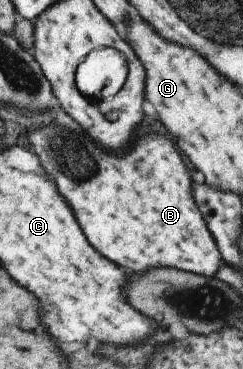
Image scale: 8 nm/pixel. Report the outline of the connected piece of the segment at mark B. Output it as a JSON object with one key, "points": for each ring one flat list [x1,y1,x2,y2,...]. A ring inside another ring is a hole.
{"points":[[46,120,39,122,42,125,26,131,23,136,44,172,56,182,55,187,60,196,64,196,66,204,72,208,88,244,92,244,100,256,132,274,152,267,168,267,195,275,213,276,222,264,218,247,206,230,204,220,190,196,190,178,184,164,180,162,180,154,164,136,150,132,124,152,106,152,92,144,92,140,81,129,76,127,75,130,69,130,49,123]]}

